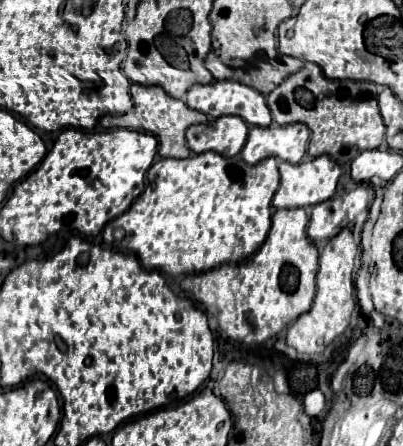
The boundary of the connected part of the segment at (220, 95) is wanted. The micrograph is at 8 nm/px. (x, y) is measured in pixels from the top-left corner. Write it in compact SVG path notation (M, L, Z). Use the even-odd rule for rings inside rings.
M215 80L211 84L197 84L187 92L187 106L205 112L211 118L219 118L219 116L227 116L227 114L235 114L241 116L247 124L257 124L257 126L269 126L271 124L271 110L267 106L267 100L261 92L257 92L255 88L237 82L237 80Z

